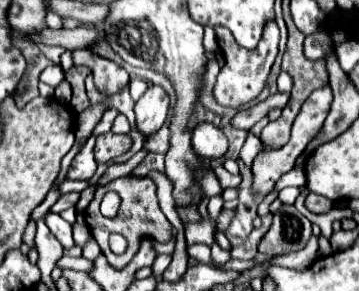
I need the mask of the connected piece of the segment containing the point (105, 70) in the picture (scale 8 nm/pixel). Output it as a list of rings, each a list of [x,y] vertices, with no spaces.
[[[82,49],[74,51],[72,55],[74,55],[74,65],[86,65],[92,69],[96,87],[106,95],[116,93],[118,89],[126,87],[130,81],[128,71],[106,57],[100,57],[92,51],[82,51]]]

